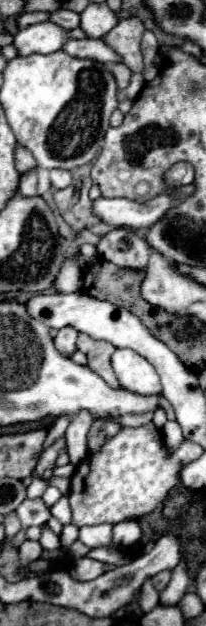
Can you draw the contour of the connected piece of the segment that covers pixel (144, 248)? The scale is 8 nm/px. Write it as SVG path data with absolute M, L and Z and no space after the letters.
M117 227L103 235L97 251L101 259L125 269L145 269L151 255L151 247L147 245L147 241L127 227Z

